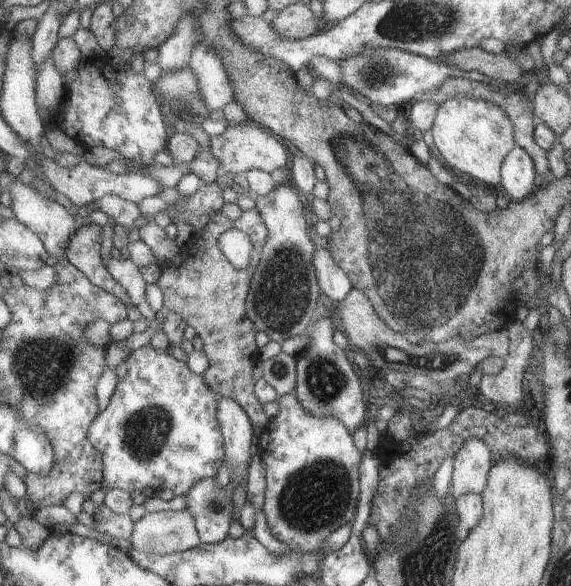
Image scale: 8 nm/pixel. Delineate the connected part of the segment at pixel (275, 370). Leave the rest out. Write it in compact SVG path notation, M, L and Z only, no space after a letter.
M282 351L259 363L262 379L270 384L278 396L292 394L295 386L295 357Z

